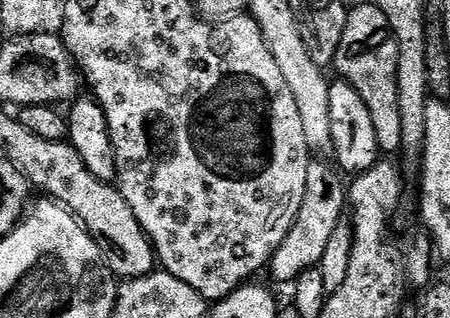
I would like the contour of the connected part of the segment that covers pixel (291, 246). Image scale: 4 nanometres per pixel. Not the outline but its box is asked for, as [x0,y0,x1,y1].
[271,158,347,283]

